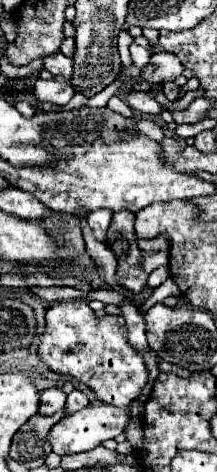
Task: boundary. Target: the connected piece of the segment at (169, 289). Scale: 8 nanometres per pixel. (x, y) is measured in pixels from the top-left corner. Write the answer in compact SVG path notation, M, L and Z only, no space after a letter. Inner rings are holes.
M168 278L164 283L157 287L153 294L146 300L142 306L143 311L147 311L154 304L162 302L165 298L169 296L178 297L181 295L178 285L172 278Z

